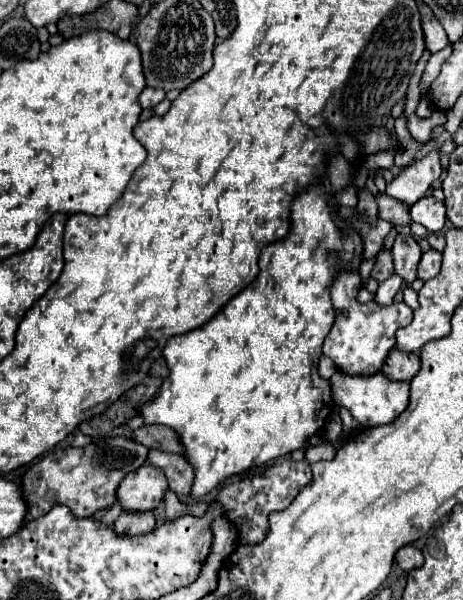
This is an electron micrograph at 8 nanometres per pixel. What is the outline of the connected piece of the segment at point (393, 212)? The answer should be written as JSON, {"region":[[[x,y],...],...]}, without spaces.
{"region":[[[378,193],[376,197],[378,203],[378,217],[384,221],[390,221],[392,225],[406,225],[410,223],[410,213],[408,213],[408,205],[400,203],[398,199],[386,195],[386,193]]]}

